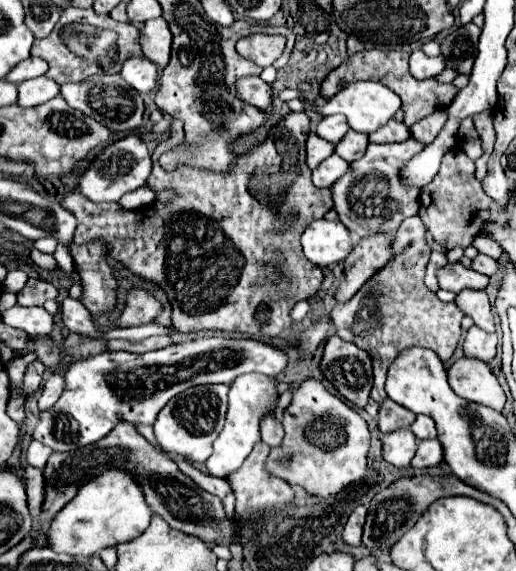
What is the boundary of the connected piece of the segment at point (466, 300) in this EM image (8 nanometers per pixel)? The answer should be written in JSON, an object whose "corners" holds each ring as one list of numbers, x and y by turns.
{"corners":[[464,289,456,297,456,305,474,319,474,323,484,329,486,333,494,333,494,317,490,311,490,301,484,291,474,291,474,289]]}

